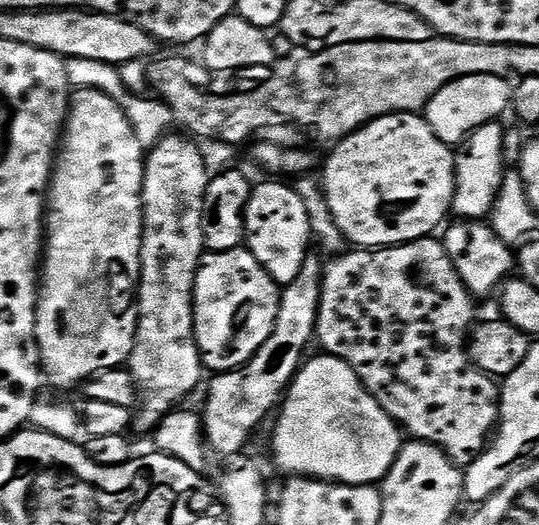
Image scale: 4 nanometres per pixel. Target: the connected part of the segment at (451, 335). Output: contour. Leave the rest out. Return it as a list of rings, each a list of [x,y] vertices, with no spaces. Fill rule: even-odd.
[[[440,239],[413,240],[394,248],[349,250],[325,265],[315,333],[320,351],[343,358],[359,374],[375,402],[412,439],[442,448],[458,466],[468,466],[485,451],[501,407],[498,381],[471,366],[467,341],[475,324],[473,304],[475,297],[459,278]]]

